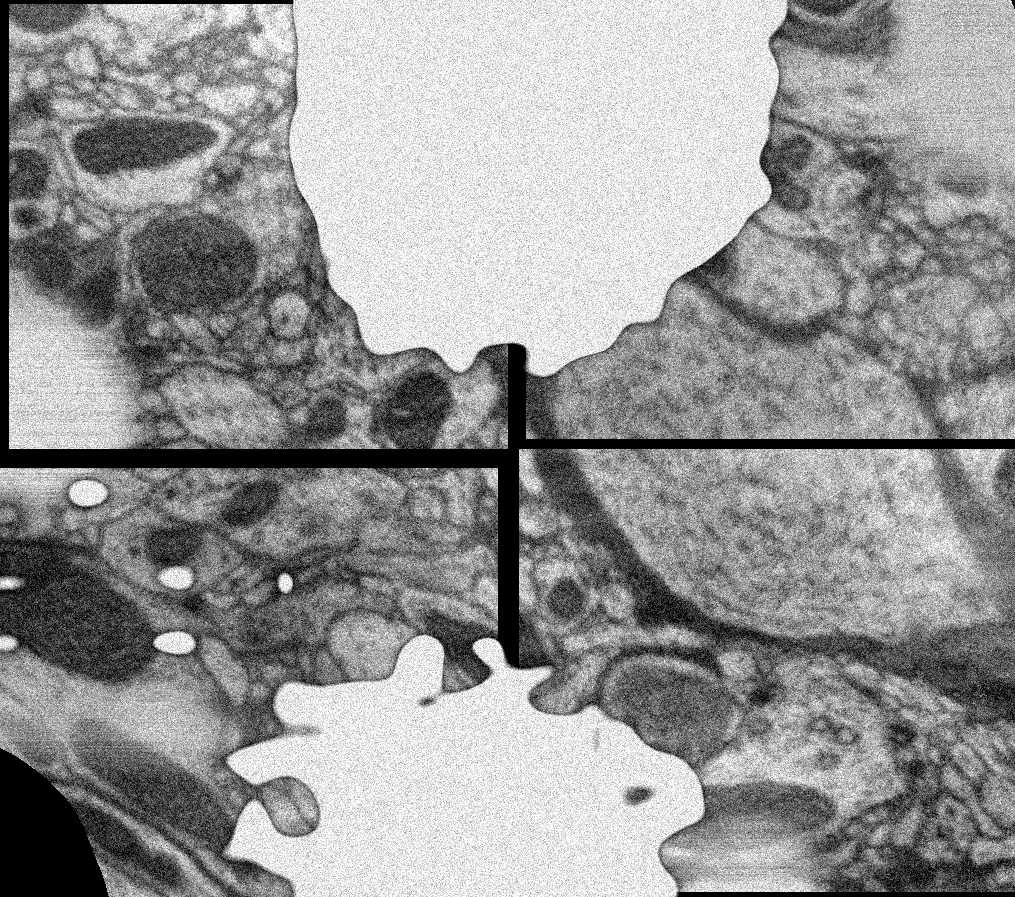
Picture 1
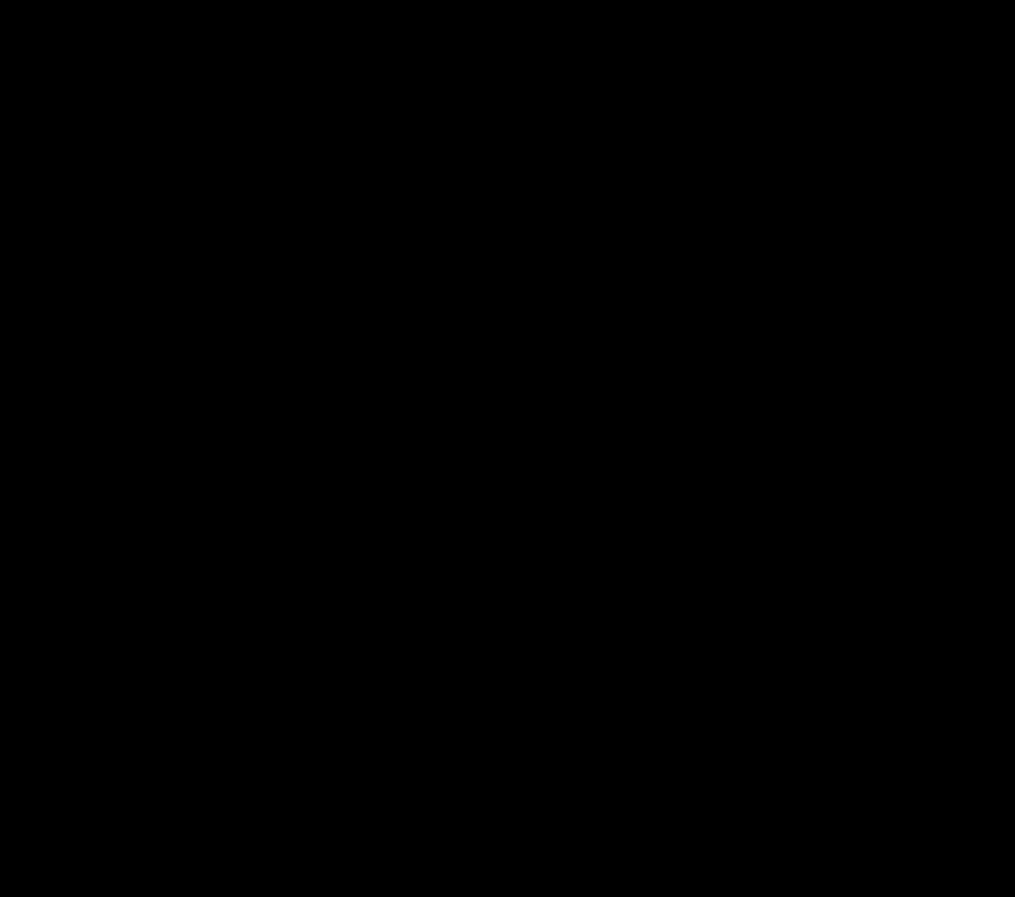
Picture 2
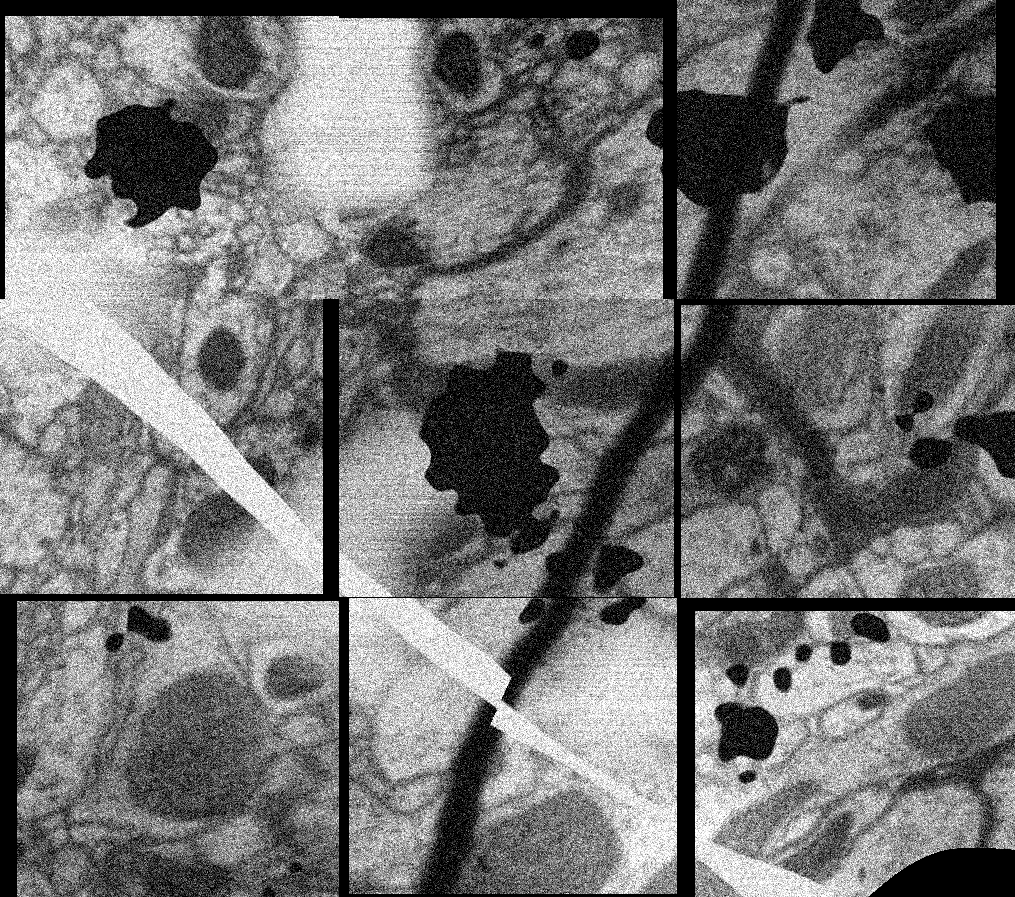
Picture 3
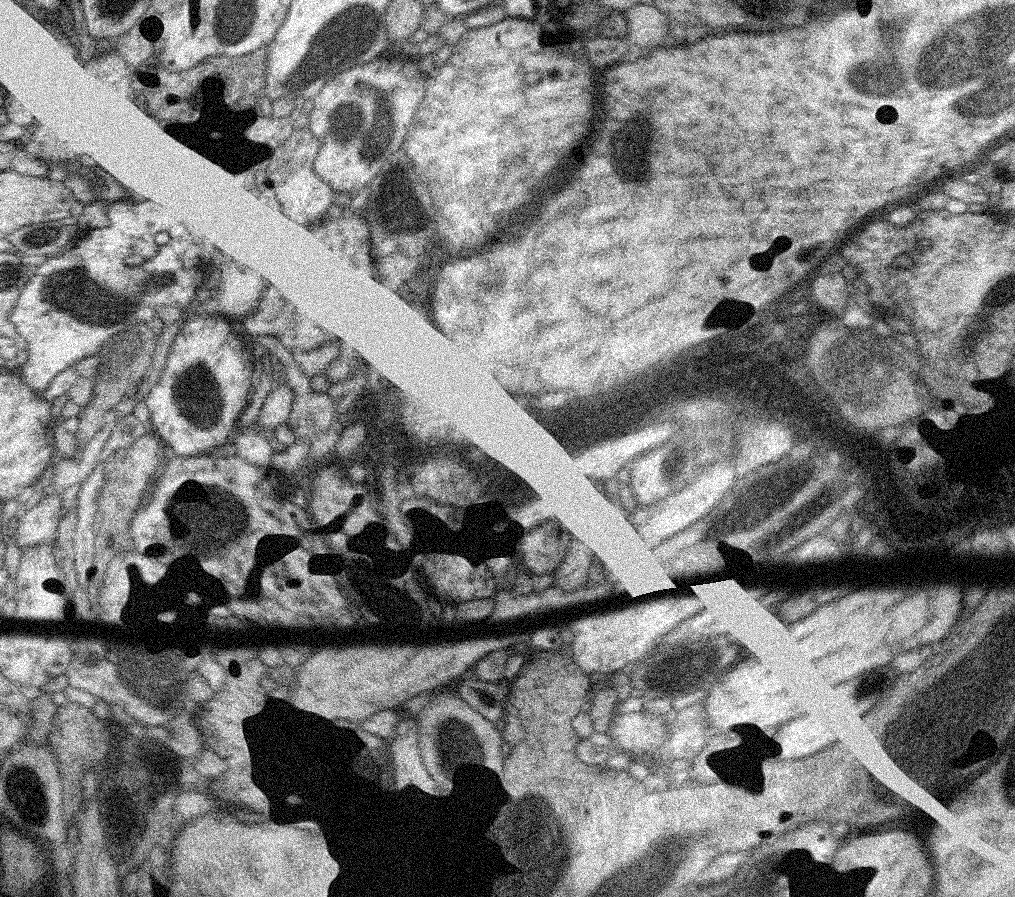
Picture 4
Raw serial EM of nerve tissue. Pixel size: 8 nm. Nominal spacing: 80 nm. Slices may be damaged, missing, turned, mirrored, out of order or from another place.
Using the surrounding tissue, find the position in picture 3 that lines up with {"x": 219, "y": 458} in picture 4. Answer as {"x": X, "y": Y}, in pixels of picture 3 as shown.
{"x": 250, "y": 421}

